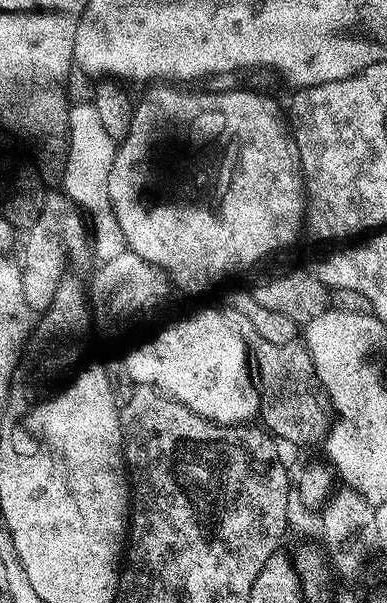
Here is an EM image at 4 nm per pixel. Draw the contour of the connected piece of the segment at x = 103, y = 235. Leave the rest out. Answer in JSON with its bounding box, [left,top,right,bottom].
[62,103,128,262]

